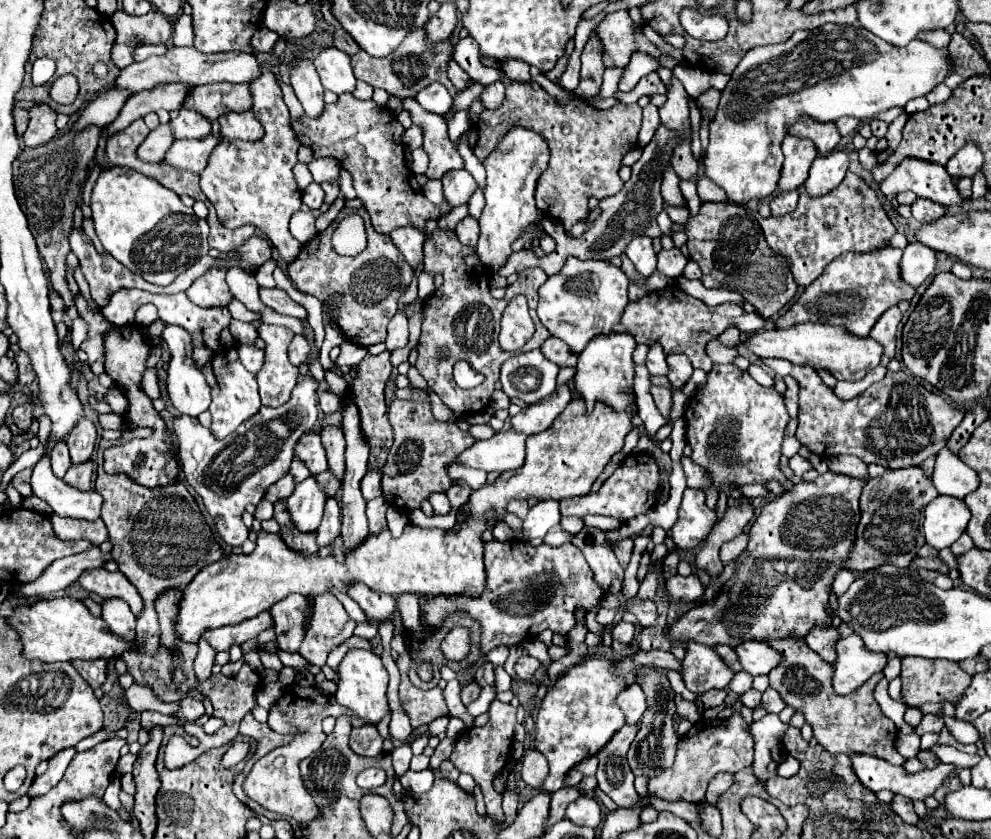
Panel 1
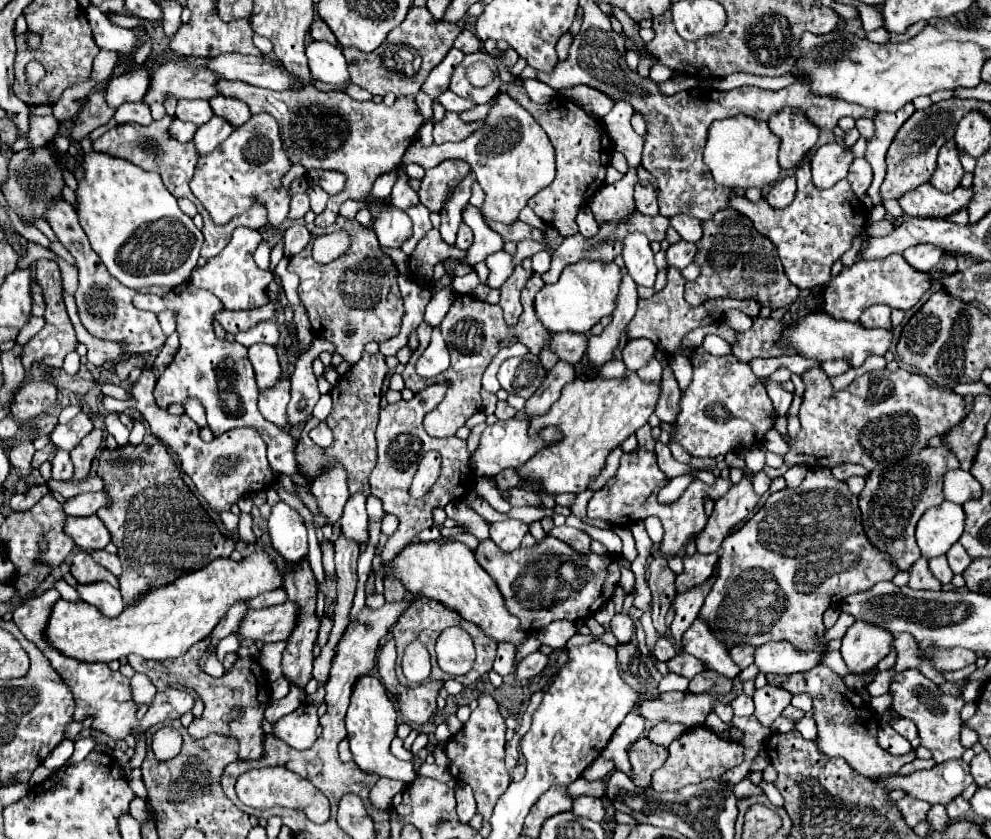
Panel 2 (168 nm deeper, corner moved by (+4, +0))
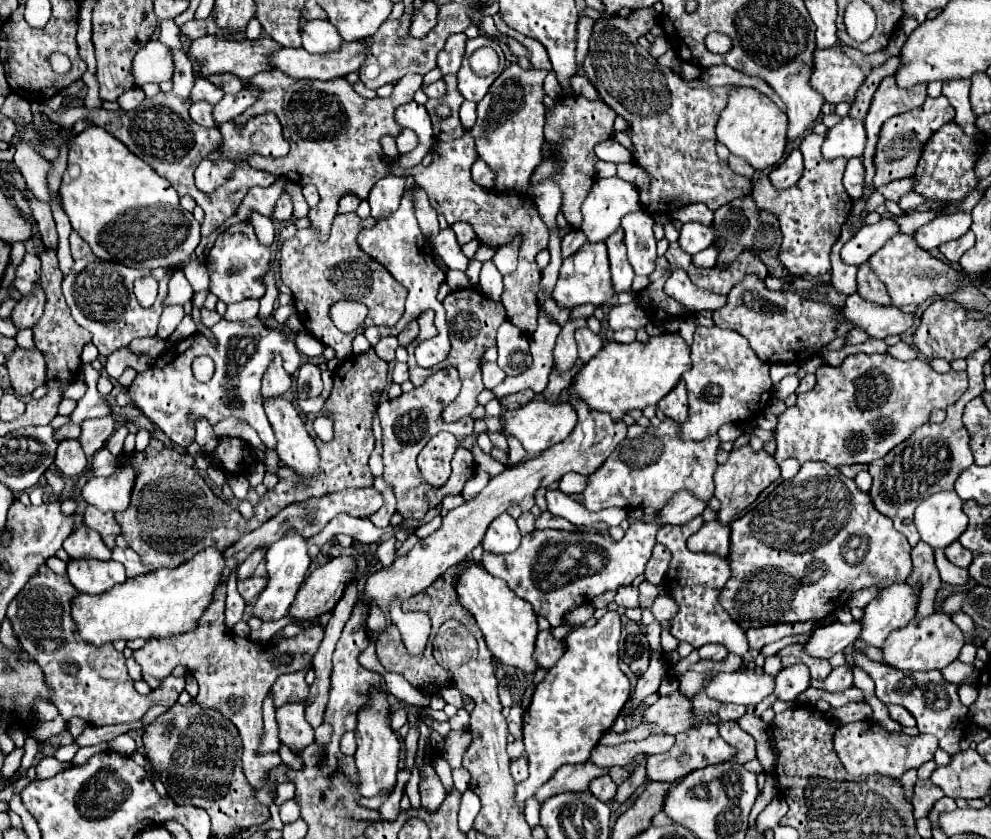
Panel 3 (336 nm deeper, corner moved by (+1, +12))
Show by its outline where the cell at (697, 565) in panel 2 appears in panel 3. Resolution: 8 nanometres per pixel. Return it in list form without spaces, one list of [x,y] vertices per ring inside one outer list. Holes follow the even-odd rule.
[[[712,520],[704,524],[696,534],[688,538],[688,550],[692,552],[716,552],[718,556],[728,556],[730,528]]]

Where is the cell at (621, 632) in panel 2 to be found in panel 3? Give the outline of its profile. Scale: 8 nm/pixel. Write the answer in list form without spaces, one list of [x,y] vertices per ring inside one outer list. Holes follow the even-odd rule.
[[[632,586],[618,588],[616,604],[622,606],[622,608],[638,608],[638,590],[632,588]]]

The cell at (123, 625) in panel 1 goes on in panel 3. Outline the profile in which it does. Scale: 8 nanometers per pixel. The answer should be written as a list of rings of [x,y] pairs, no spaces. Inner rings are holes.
[[[70,560],[68,562],[68,578],[76,586],[78,592],[86,594],[102,594],[116,584],[126,580],[124,566],[120,562],[108,560]]]

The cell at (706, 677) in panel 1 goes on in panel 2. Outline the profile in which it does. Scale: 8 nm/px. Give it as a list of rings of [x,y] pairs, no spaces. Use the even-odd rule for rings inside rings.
[[[695,620],[691,628],[683,634],[683,648],[687,654],[705,662],[709,670],[715,670],[727,678],[735,678],[741,668],[729,656],[729,650],[719,642],[705,620]]]

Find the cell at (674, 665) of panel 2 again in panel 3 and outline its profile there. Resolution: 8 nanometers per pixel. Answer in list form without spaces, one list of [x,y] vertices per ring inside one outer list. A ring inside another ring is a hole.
[[[720,644],[702,646],[700,650],[696,648],[696,652],[700,654],[700,658],[706,658],[706,660],[722,660],[722,658],[728,654],[728,650],[726,650],[724,646],[720,646]]]

